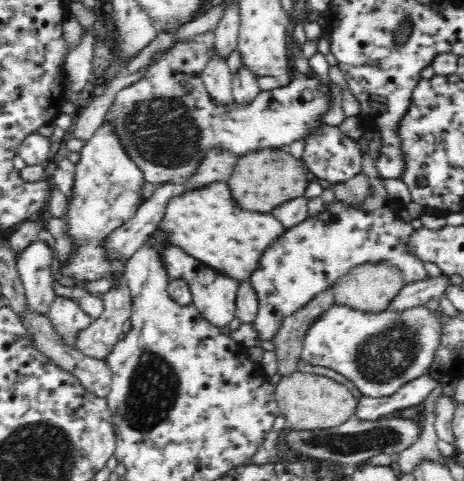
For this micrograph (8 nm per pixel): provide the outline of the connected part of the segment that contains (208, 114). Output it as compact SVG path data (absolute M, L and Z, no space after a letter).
M205 40L176 43L147 68L138 82L120 90L106 113L105 122L109 119L118 122L119 137L123 139L127 153L143 170L146 182L158 186L166 183L177 187L186 186L210 152L228 152L241 156L264 148L280 149L295 140L304 139L322 124L321 116L328 108L328 87L326 83L320 85L317 74L308 75L296 71L292 79L286 79L280 87L260 91L250 102L238 102L233 98L226 103L216 102L210 98L201 77L208 64L208 48L209 44Z

